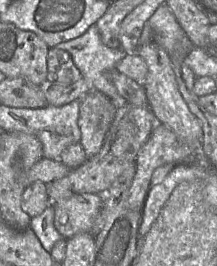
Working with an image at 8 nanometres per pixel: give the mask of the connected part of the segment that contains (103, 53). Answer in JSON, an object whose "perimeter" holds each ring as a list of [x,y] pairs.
{"perimeter":[[[93,24],[80,37],[56,46],[73,57],[77,68],[93,89],[108,96],[117,106],[127,101],[107,78],[107,72],[116,69],[117,63],[127,54],[122,48],[110,48],[101,41],[97,24]]]}

